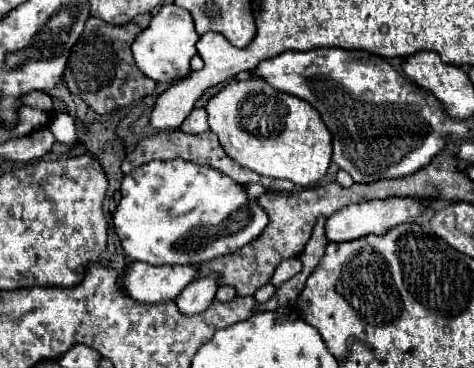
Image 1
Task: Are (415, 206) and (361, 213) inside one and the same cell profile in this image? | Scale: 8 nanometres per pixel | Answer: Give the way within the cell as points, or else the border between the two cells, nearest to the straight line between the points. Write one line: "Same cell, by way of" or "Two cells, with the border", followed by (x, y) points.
Same cell, by way of (387, 207)

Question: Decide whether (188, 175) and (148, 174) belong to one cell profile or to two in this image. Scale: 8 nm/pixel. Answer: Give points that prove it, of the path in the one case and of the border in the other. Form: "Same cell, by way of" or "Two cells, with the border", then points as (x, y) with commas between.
Same cell, by way of (183, 176), (167, 172)

